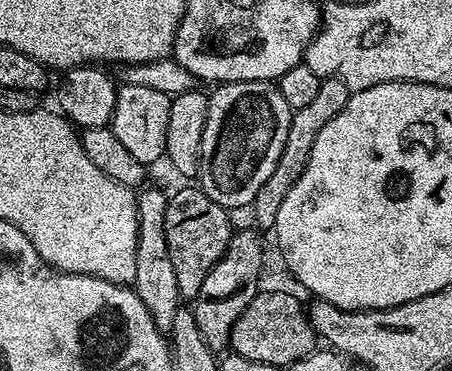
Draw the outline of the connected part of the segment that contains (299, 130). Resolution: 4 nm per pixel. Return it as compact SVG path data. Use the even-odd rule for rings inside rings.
M336 77L323 79L319 85L319 94L306 107L290 114L287 141L283 141L283 153L279 153L279 161L275 165L271 177L267 177L267 181L263 181L263 186L260 187L259 193L255 193L251 204L251 212L253 211L254 217L257 218L258 225L256 224L256 226L258 228L272 228L275 217L283 206L283 197L287 197L287 193L291 193L291 187L295 185L295 181L299 181L303 169L307 169L311 149L315 146L315 137L319 137L323 125L327 125L327 121L331 121L331 117L343 113L350 94L349 86L342 79Z

